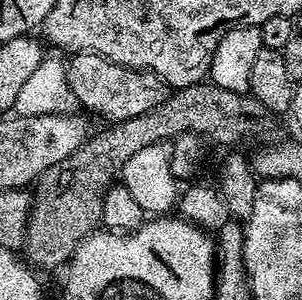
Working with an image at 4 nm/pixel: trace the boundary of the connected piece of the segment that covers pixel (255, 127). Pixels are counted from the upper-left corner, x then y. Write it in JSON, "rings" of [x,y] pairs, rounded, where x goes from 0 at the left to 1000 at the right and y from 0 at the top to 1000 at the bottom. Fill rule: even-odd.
{"rings":[[[672,267],[636,280],[632,287],[606,287],[579,297],[560,333],[543,347],[530,347],[517,360],[503,360],[503,373],[490,373],[477,387],[437,387],[417,407],[381,407],[354,417],[354,433],[338,433],[325,450],[295,457],[281,480],[265,493],[252,493],[252,507],[238,507],[238,520],[225,520],[225,533],[199,533],[199,547],[172,547],[172,560],[159,560],[159,573],[146,573],[136,593],[126,597],[119,617],[106,633],[106,657],[113,663],[113,690],[99,700],[99,730],[93,733],[93,777],[79,810],[83,843],[99,843],[99,873],[113,887],[129,887],[139,900],[179,900],[189,887],[215,890],[228,877],[232,857],[252,840],[252,827],[272,803],[315,777],[328,763],[338,710],[344,707],[344,653],[364,637],[364,623],[394,603],[397,570],[411,547],[424,547],[424,533],[437,523],[437,507],[464,507],[464,493],[490,493],[490,480],[517,480],[520,473],[556,473],[579,467],[603,447],[636,443],[666,453],[672,463],[699,460],[709,473],[725,473],[735,487],[768,487],[755,493],[788,493],[798,473],[854,473],[841,480],[881,480],[897,470],[901,450],[894,443],[907,433],[907,407],[914,407],[911,383],[897,380],[891,367],[874,360],[874,347],[861,347],[844,327],[825,323],[811,313],[785,313],[781,307],[755,307],[755,293],[728,293],[715,277]]]}

